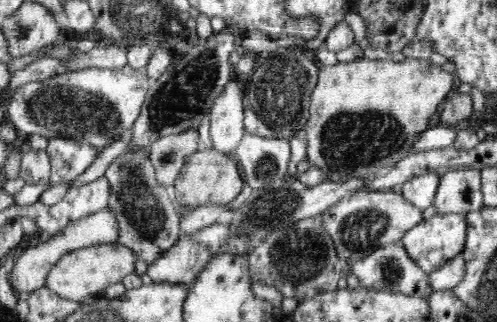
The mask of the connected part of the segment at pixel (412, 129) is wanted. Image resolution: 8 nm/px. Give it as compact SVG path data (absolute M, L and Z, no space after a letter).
M405 56L399 61L360 58L339 62L334 66L320 65L319 83L311 96L311 114L304 128L304 140L310 166L324 171L328 180L346 181L356 177L366 183L394 167L403 158L414 154L413 144L430 124L438 104L452 90L453 76L432 63L432 60Z

